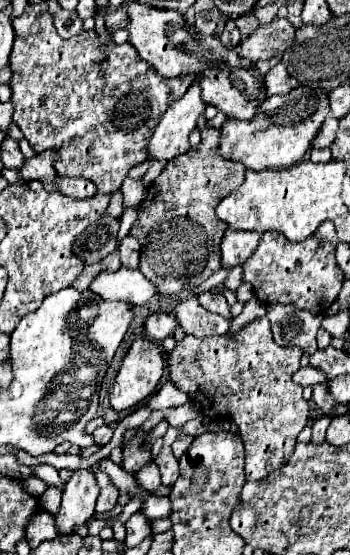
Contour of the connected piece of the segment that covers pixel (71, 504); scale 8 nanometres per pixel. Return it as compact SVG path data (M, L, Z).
M76 470L66 482L62 494L62 506L56 516L56 528L60 534L70 534L74 526L86 524L96 508L100 488L96 476L90 470Z

